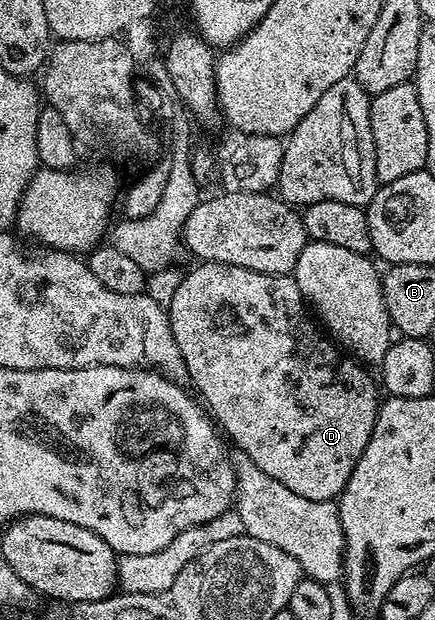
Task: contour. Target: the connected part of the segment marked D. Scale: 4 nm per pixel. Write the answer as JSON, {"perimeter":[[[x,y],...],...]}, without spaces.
{"perimeter":[[[201,262],[196,266],[198,268],[191,269],[189,273],[186,271],[182,275],[178,290],[171,298],[167,311],[171,322],[171,334],[175,334],[179,354],[183,354],[188,379],[190,381],[193,379],[194,386],[201,391],[200,399],[203,401],[204,407],[215,421],[218,429],[231,441],[231,444],[231,439],[233,439],[232,447],[236,451],[247,454],[247,458],[251,458],[251,462],[255,462],[255,466],[259,466],[259,470],[263,470],[263,474],[271,474],[271,478],[275,478],[275,482],[283,482],[283,486],[287,486],[287,490],[292,490],[294,494],[299,494],[303,498],[336,501],[351,478],[351,470],[355,470],[359,458],[363,458],[363,450],[367,450],[367,442],[371,439],[371,430],[375,426],[379,407],[378,385],[375,380],[375,385],[373,385],[372,378],[364,372],[366,369],[356,359],[350,358],[332,339],[323,335],[322,329],[315,323],[314,317],[307,307],[307,301],[302,296],[292,275],[272,276],[255,270],[247,270],[243,266],[212,262]]]}

